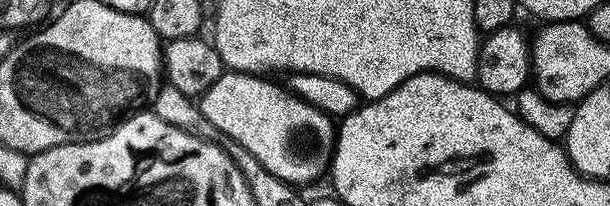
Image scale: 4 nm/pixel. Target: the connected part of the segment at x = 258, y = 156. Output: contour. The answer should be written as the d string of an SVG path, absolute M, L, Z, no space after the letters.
M226 70L224 75L199 97L203 117L227 133L267 173L275 173L285 183L313 183L328 172L333 158L335 123L315 105L300 99L292 91L272 83L272 78L247 71Z

